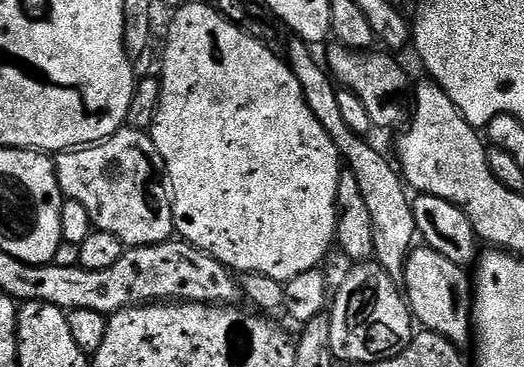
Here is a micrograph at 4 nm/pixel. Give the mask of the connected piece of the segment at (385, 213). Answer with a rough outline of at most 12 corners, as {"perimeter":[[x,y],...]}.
{"perimeter":[[299,37],[288,65],[356,176],[373,259],[394,283],[417,237],[397,167],[341,115],[337,87]]}

